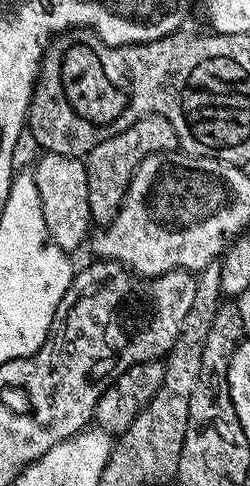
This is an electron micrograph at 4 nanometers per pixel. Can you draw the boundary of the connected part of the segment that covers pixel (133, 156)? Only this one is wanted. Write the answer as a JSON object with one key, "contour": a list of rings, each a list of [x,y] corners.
{"contour":[[[152,114],[136,122],[130,130],[123,130],[114,138],[103,140],[94,150],[90,150],[84,159],[89,189],[89,216],[94,223],[108,224],[117,215],[121,202],[129,190],[129,182],[137,171],[137,166],[149,155],[162,156],[174,153],[178,149],[175,128],[163,116]]]}

